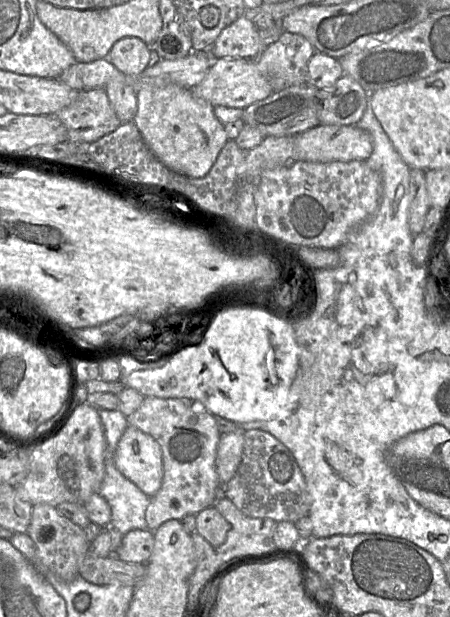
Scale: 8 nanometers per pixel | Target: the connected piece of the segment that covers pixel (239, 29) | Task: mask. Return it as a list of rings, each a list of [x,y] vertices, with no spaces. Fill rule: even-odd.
[[[241,16],[221,31],[209,53],[213,59],[255,59],[263,49],[257,27],[251,19]]]

